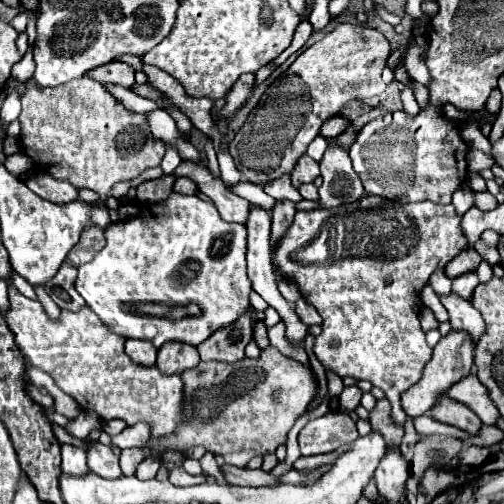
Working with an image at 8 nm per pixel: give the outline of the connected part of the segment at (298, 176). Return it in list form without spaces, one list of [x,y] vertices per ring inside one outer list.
[[[305,153],[302,155],[302,159],[298,159],[298,165],[290,173],[290,179],[292,179],[292,185],[298,189],[302,183],[312,183],[318,175],[320,175],[319,162]]]

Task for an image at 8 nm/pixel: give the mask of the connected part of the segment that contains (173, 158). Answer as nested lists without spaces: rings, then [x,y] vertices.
[[[166,147],[166,155],[164,155],[162,163],[160,163],[164,175],[168,175],[168,171],[174,171],[178,165],[180,165],[178,163],[178,155],[174,155],[174,151],[170,151],[170,147]]]

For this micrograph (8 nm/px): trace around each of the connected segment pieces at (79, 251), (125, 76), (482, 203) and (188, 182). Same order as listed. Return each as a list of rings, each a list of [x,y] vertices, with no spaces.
[[[86,227],[86,231],[82,231],[82,235],[80,235],[80,241],[70,249],[66,261],[72,263],[74,267],[80,267],[82,263],[90,261],[102,249],[102,243],[106,243],[104,229]]]
[[[108,63],[108,65],[102,65],[94,71],[88,71],[88,77],[92,77],[94,81],[98,83],[118,83],[118,85],[124,85],[124,87],[132,87],[134,83],[134,67],[132,65],[126,65],[126,63]]]
[[[484,191],[484,193],[476,193],[476,195],[474,195],[474,207],[482,209],[482,211],[490,211],[490,209],[496,207],[496,205],[498,205],[498,203],[496,203],[494,195],[490,195],[488,191]]]
[[[178,177],[176,179],[176,185],[174,185],[174,191],[176,193],[182,193],[182,195],[196,195],[198,193],[198,187],[192,179],[188,177]]]

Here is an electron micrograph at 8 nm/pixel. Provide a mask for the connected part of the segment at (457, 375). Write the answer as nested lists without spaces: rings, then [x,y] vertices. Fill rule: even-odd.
[[[450,331],[450,333],[448,333],[446,337],[442,337],[440,343],[434,347],[434,355],[432,355],[430,363],[428,363],[428,365],[424,367],[424,371],[422,371],[422,379],[420,379],[414,387],[410,387],[410,389],[406,389],[406,391],[402,393],[402,399],[400,399],[400,401],[402,401],[404,413],[406,413],[408,417],[418,417],[418,415],[422,415],[422,413],[428,413],[428,411],[438,403],[438,399],[440,399],[454,383],[458,383],[462,377],[470,375],[472,363],[474,363],[474,345],[472,345],[470,337],[466,337],[466,335],[462,335],[462,333],[456,333],[456,331]],[[458,353],[462,355],[462,361],[464,361],[462,371],[456,371],[456,369],[454,369]]]

